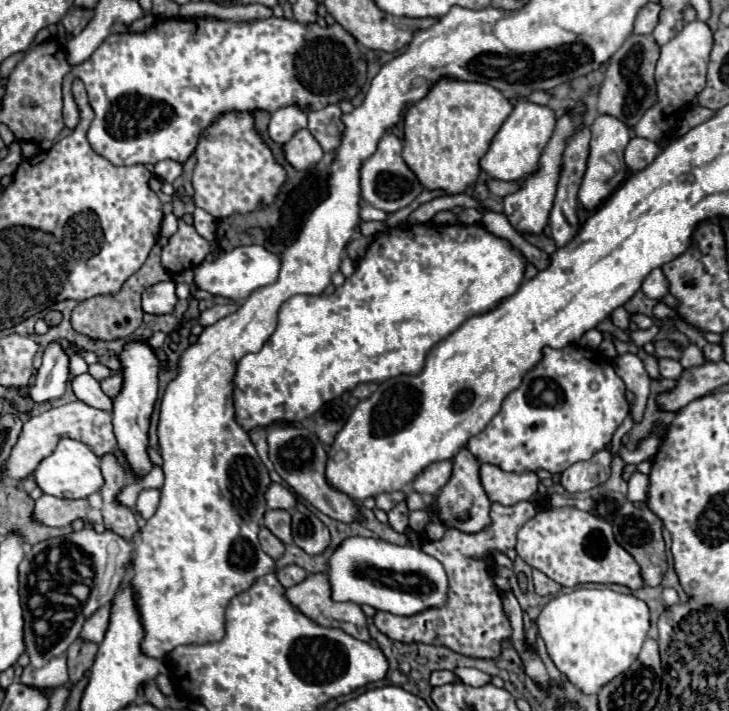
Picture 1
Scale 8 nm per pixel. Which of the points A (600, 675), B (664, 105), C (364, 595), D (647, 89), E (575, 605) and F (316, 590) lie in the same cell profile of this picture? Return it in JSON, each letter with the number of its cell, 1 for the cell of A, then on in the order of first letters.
{"A":1,"B":2,"C":3,"D":4,"E":1,"F":5}

